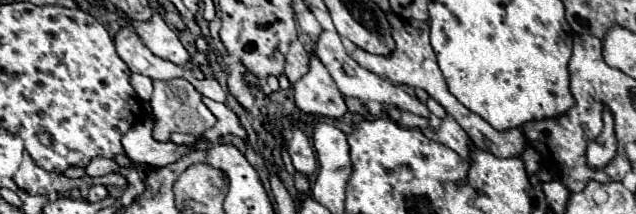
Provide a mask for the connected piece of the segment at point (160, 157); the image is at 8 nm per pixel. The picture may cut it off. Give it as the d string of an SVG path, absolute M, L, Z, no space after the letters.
M137 123L131 127L127 135L121 139L123 151L131 161L137 163L149 163L151 167L165 167L167 163L175 163L179 155L185 155L187 151L193 151L183 145L175 145L171 141L159 143L151 137L151 131L147 129L147 123Z

